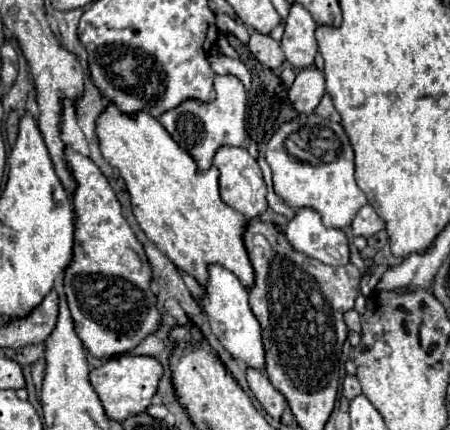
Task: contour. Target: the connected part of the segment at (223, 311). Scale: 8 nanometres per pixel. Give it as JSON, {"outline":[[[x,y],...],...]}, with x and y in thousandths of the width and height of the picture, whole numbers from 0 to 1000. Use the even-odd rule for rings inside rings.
{"outline":[[[491,614],[464,619],[464,647],[451,660],[451,674],[456,674],[456,684],[442,688],[442,698],[451,707],[460,740],[464,740],[469,767],[487,786],[496,809],[513,828],[536,833],[549,851],[584,856],[589,851],[589,819],[584,819],[584,800],[580,800],[580,763],[576,763],[576,749],[562,735],[553,702],[549,702],[553,674],[531,656],[531,647],[518,633],[509,633]]]}

